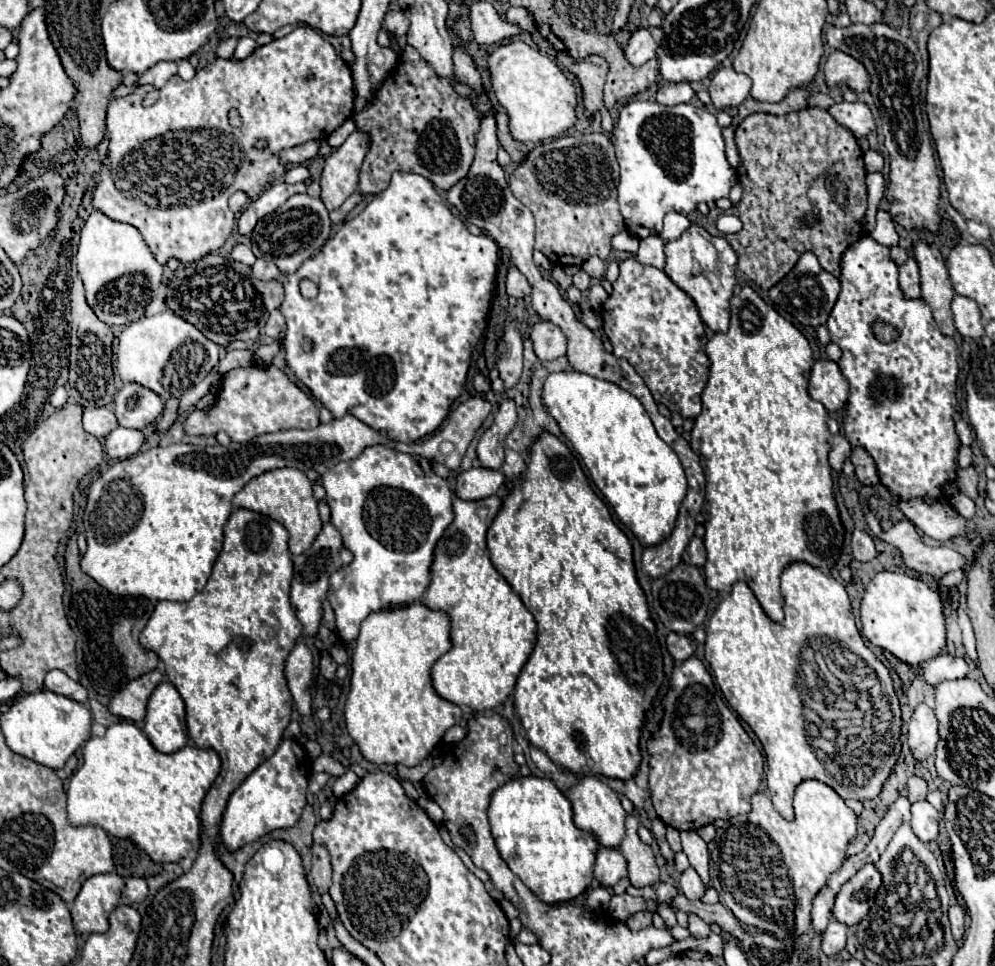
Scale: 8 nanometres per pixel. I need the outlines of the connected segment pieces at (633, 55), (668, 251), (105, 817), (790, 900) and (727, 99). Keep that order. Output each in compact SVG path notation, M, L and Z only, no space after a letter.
M637 27L637 31L631 35L631 39L625 47L625 57L629 59L631 65L639 67L639 65L647 63L649 59L655 59L655 49L657 49L657 43L653 41L649 29Z
M691 225L679 239L665 243L665 275L683 289L697 305L703 323L715 331L725 333L729 329L729 299L735 287L735 263L737 255L725 237L713 237L705 229Z
M121 721L107 727L105 737L91 737L83 747L83 765L71 775L67 789L67 813L73 825L99 825L107 833L131 839L155 863L177 863L185 859L193 841L201 837L201 803L211 783L219 775L221 759L213 749L185 745L183 749L165 755L155 751L145 733L133 723Z
M807 779L801 781L795 793L795 819L787 821L783 819L775 809L771 799L757 791L751 799L753 809L749 813L749 819L737 819L729 821L723 827L717 829L717 835L713 839L713 853L711 853L711 867L717 873L719 885L725 893L733 895L735 903L723 901L733 915L745 923L753 925L757 929L763 929L777 939L791 941L801 933L807 933L811 927L811 901L817 895L817 891L827 883L833 871L837 871L843 865L847 843L857 835L857 815L845 805L845 801L825 783Z
M719 67L711 75L709 95L717 109L739 107L751 91L751 79L747 75L735 73L733 67Z

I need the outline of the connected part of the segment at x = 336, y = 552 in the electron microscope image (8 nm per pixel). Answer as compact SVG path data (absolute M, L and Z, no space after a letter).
M331 523L323 525L321 533L317 535L317 539L313 541L313 547L309 547L309 551L293 557L295 575L291 581L291 607L303 625L305 637L313 637L317 633L321 613L323 613L321 601L327 597L327 589L329 589L329 571L337 571L337 569L349 565L351 561L353 561L353 555L343 547L341 535Z

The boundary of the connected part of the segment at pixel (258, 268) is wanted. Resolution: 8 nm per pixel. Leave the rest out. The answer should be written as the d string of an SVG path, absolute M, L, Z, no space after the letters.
M257 259L255 265L253 265L253 275L257 279L261 279L261 281L271 281L271 279L279 279L281 271L275 265L271 265L271 263L263 261L263 259Z

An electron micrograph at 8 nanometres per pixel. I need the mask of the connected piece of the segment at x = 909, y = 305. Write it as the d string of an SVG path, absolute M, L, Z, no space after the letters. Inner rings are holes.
M863 237L853 243L841 259L841 293L829 315L827 329L831 341L843 351L839 361L843 377L849 381L849 399L843 417L845 437L851 445L867 449L875 459L881 483L897 497L925 497L941 499L941 485L955 479L959 439L955 433L953 413L957 407L955 383L957 383L957 343L943 335L931 315L929 305L923 299L907 301L897 283L897 265L889 257L889 249L875 243L871 237ZM873 321L885 321L901 331L895 343L879 343L871 333Z

